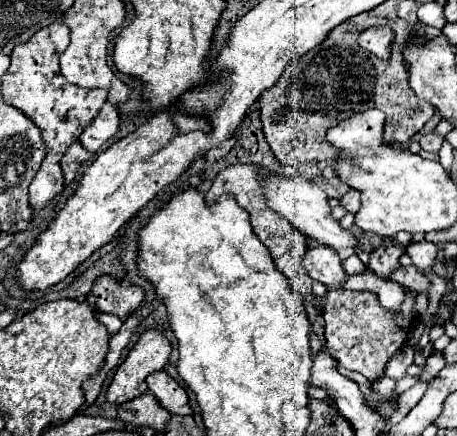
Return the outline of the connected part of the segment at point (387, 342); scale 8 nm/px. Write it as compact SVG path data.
M331 289L315 301L319 315L325 321L325 347L331 351L333 359L345 369L363 373L367 379L381 375L383 365L403 347L411 325L415 321L413 313L413 295L407 293L407 299L399 315L381 307L375 293L369 291L347 291Z

